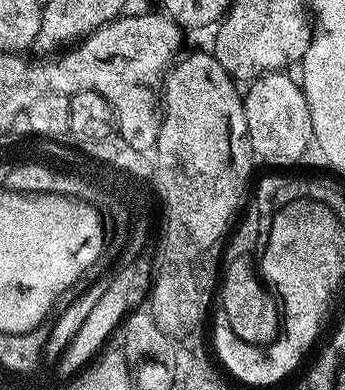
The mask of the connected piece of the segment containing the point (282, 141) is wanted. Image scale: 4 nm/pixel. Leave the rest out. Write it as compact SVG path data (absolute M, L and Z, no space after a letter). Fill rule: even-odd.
M278 72L276 74L264 74L262 78L254 78L248 83L243 94L245 115L247 116L247 132L249 143L253 149L254 159L258 163L266 162L269 168L281 168L277 166L293 166L309 150L309 145L314 145L313 124L309 104L300 81L292 78L292 73Z

